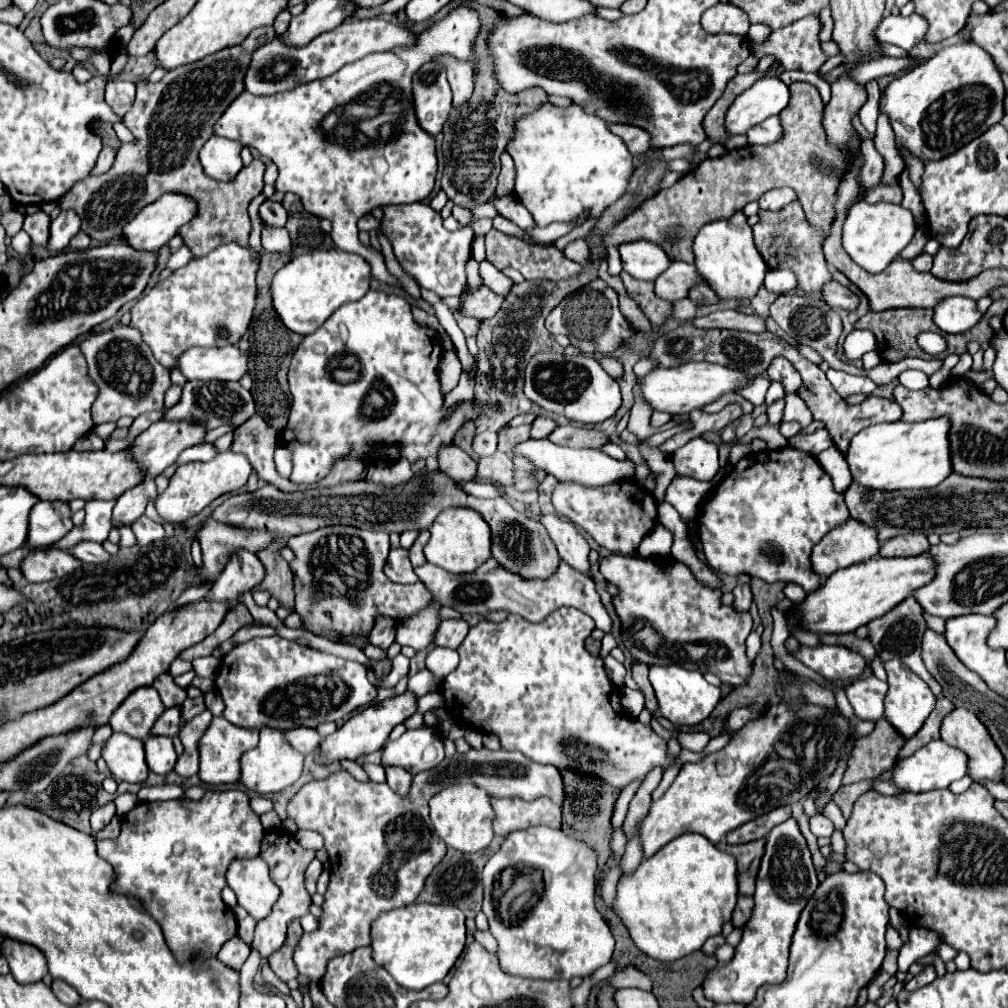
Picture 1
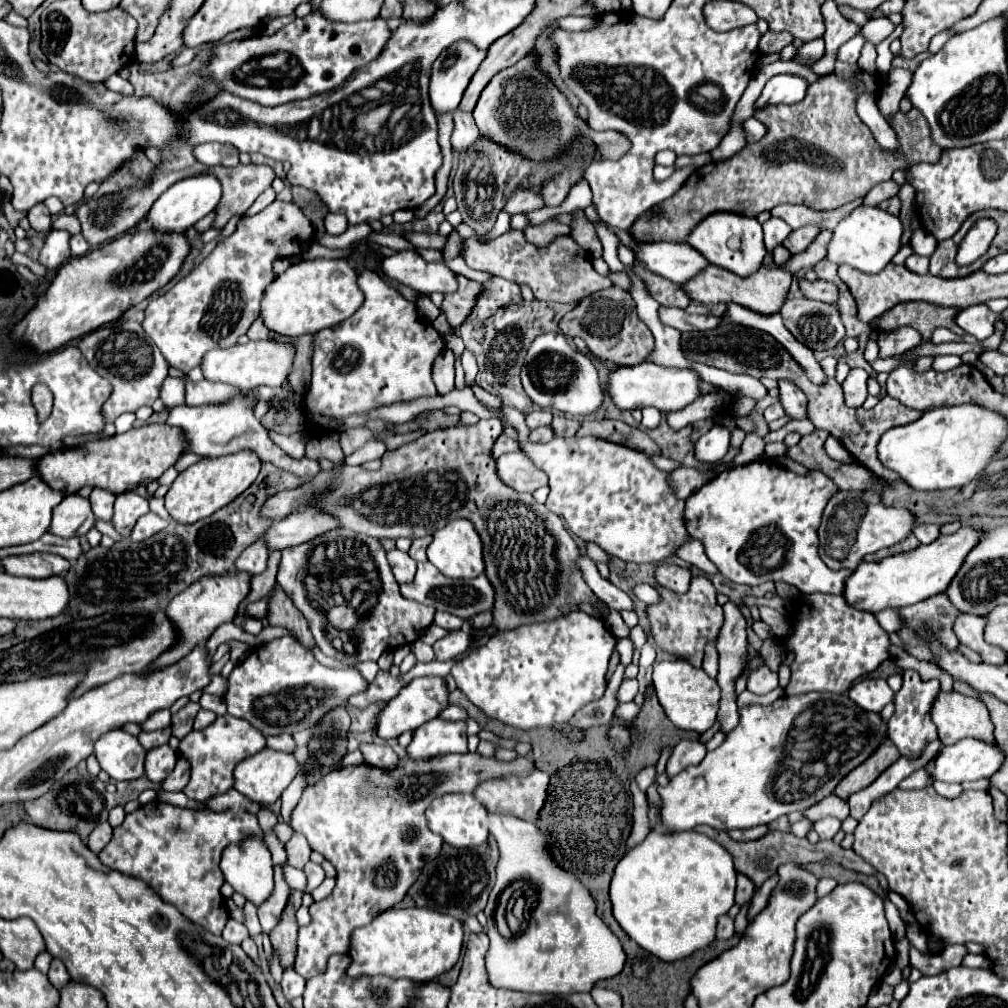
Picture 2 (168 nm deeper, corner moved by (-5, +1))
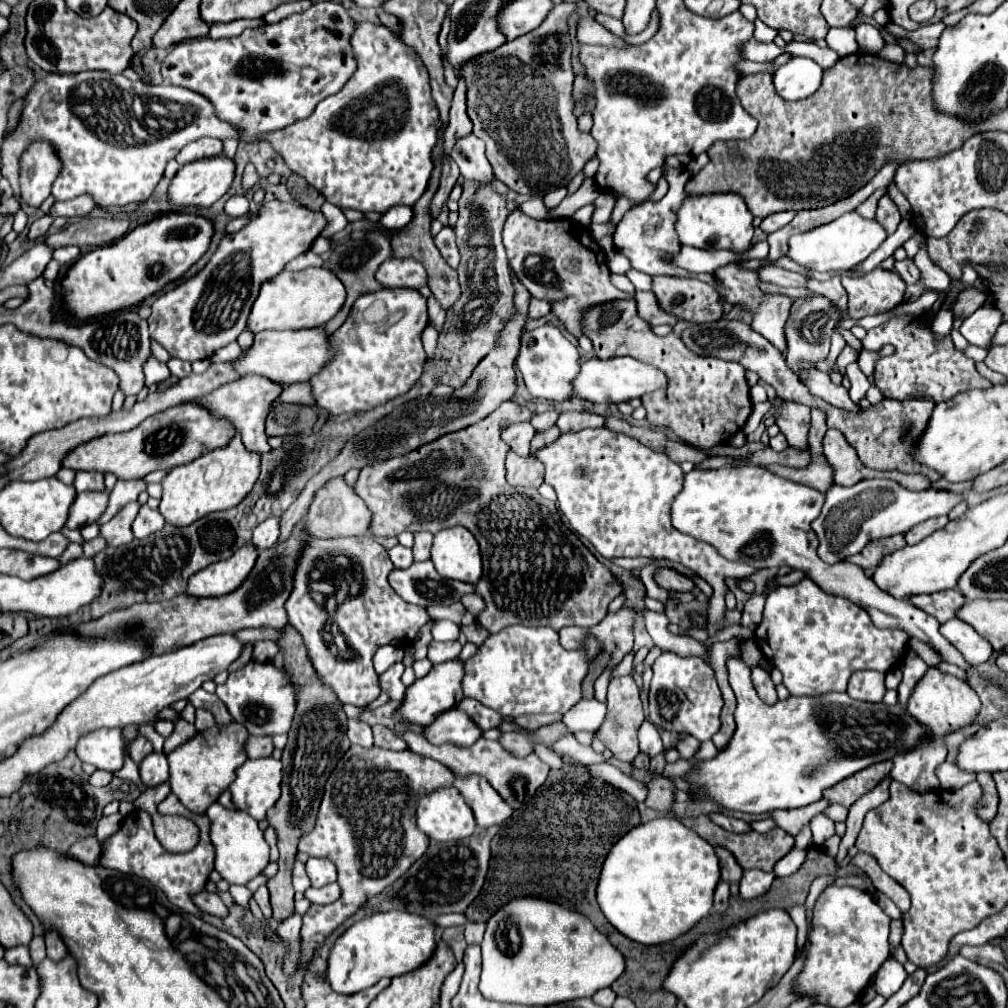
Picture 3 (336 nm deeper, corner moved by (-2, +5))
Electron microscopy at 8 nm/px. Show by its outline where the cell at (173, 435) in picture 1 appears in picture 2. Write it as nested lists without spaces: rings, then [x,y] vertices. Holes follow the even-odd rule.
[[[247,394],[247,396],[237,396],[225,404],[215,404],[215,406],[183,404],[183,406],[175,406],[173,410],[169,410],[169,418],[165,424],[183,430],[183,436],[187,442],[185,452],[193,452],[193,454],[201,454],[201,456],[227,456],[227,454],[235,454],[239,450],[253,450],[253,452],[257,452],[261,462],[269,462],[275,468],[295,474],[297,478],[319,474],[321,466],[317,460],[309,460],[309,458],[293,460],[271,440],[269,432],[253,416],[253,410],[251,410],[253,402],[255,402],[255,396]]]

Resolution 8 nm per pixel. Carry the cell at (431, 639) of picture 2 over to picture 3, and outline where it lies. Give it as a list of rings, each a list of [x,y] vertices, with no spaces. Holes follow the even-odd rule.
[[[438,620],[432,624],[432,638],[434,640],[458,640],[460,626],[450,620]]]

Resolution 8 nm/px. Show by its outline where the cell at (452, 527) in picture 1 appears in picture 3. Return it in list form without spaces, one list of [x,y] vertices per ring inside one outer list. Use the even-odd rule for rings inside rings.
[[[462,526],[440,530],[432,544],[432,562],[440,576],[476,584],[482,576],[482,558],[476,538]]]

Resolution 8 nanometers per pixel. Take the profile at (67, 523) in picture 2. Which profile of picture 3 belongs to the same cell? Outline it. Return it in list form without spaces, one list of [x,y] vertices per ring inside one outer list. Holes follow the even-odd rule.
[[[108,490],[102,492],[82,492],[76,496],[70,518],[66,522],[66,528],[82,528],[88,522],[98,520],[108,508]]]

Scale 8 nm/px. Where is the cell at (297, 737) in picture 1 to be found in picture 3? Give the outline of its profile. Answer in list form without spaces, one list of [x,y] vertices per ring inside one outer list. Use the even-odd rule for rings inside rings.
[[[250,736],[250,742],[246,742],[246,754],[248,758],[262,758],[272,754],[272,740],[268,736]]]

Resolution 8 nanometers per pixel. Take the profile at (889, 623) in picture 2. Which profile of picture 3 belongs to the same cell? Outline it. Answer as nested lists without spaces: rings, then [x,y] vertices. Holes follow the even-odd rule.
[[[724,466],[718,470],[694,468],[684,476],[684,486],[674,496],[672,526],[696,540],[712,544],[724,558],[746,562],[758,570],[776,570],[784,562],[794,570],[804,570],[822,590],[850,598],[868,610],[878,628],[902,628],[910,638],[932,644],[942,654],[944,662],[970,670],[962,654],[938,632],[940,622],[934,616],[918,610],[906,600],[890,598],[890,594],[878,590],[878,586],[866,578],[862,568],[850,562],[830,566],[818,558],[818,538],[810,524],[818,518],[822,502],[824,496],[818,490],[784,480],[762,466]]]

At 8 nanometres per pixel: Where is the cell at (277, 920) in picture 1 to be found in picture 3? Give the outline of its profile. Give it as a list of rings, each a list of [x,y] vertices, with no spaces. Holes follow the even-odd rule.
[[[260,886],[260,888],[254,892],[254,898],[256,898],[256,902],[260,904],[264,918],[270,918],[270,916],[272,916],[272,908],[270,908],[270,894],[268,894],[268,888],[266,888],[266,886]]]

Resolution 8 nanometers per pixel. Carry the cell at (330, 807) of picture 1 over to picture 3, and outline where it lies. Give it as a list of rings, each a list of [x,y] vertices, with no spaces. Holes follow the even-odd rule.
[[[350,746],[350,750],[342,756],[342,762],[334,768],[334,774],[330,774],[326,782],[326,794],[322,798],[320,810],[318,810],[318,820],[316,826],[310,834],[300,838],[298,850],[306,852],[308,856],[318,856],[318,858],[328,858],[336,864],[338,868],[338,884],[342,888],[342,896],[332,902],[332,904],[312,904],[310,910],[304,914],[304,924],[302,924],[302,958],[300,966],[310,962],[314,950],[324,944],[326,936],[332,934],[346,918],[350,918],[362,902],[368,898],[380,894],[386,886],[396,882],[410,866],[416,862],[426,850],[428,850],[428,836],[418,830],[416,826],[416,806],[418,800],[434,792],[436,788],[450,786],[454,776],[446,766],[440,762],[420,756],[412,750],[384,750],[384,748],[362,748],[362,746]]]

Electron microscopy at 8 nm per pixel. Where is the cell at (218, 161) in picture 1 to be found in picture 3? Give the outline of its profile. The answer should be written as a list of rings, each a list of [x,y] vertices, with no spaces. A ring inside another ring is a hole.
[[[200,138],[200,140],[194,140],[194,142],[186,144],[178,152],[176,162],[178,164],[188,164],[188,162],[218,156],[218,154],[222,154],[222,142],[218,138]]]

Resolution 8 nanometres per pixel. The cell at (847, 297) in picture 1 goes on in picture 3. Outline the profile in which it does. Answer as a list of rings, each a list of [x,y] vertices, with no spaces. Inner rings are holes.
[[[764,266],[758,270],[758,274],[760,274],[758,278],[762,282],[770,282],[770,284],[778,284],[778,286],[804,286],[806,284],[806,276],[778,268],[778,266]]]

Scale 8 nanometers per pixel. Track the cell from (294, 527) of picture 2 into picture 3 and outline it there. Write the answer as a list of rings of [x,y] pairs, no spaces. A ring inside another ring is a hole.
[[[334,478],[318,490],[310,512],[306,516],[306,532],[314,538],[336,538],[336,536],[364,536],[370,530],[370,510],[362,498],[344,484],[344,478]]]

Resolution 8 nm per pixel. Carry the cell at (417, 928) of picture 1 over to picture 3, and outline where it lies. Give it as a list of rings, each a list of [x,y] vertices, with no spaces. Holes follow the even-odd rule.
[[[382,912],[372,914],[352,924],[342,936],[336,938],[328,954],[326,980],[338,994],[356,994],[374,986],[380,978],[394,978],[422,966],[436,948],[436,926],[408,912]]]

